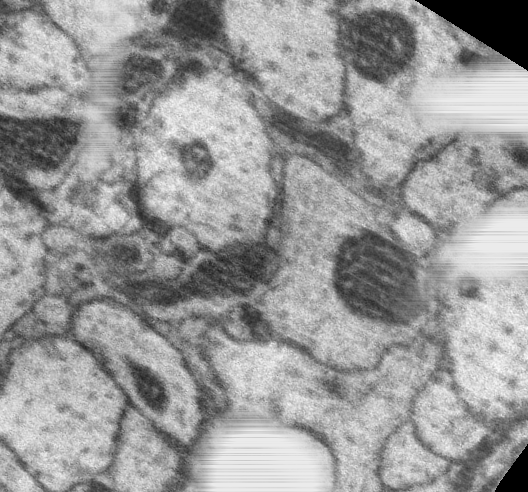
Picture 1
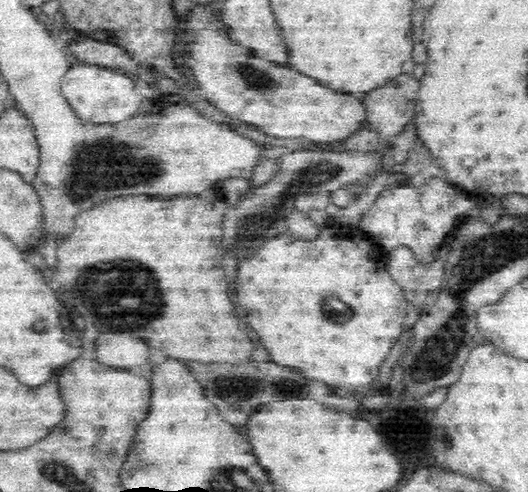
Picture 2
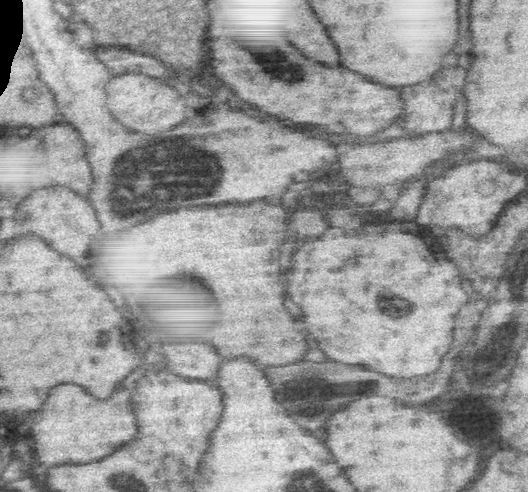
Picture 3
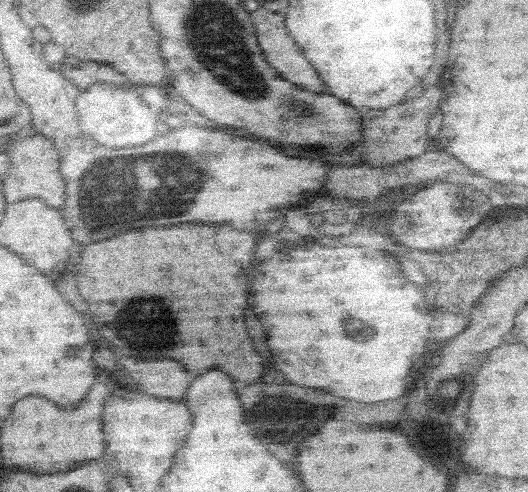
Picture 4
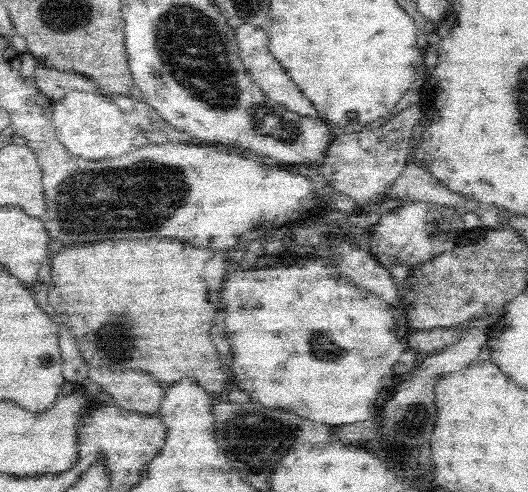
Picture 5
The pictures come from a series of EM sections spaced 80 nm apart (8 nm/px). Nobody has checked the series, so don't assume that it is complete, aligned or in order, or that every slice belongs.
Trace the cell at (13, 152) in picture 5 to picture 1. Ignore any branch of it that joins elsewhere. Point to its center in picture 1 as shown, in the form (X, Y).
(406, 460)

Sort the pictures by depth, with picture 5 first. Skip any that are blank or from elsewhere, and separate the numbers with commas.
5, 4, 3, 2, 1

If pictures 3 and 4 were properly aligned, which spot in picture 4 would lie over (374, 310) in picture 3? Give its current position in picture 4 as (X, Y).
(340, 333)

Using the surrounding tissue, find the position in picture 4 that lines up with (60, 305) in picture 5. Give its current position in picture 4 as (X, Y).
(88, 293)

